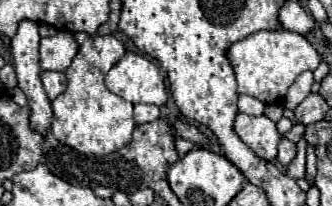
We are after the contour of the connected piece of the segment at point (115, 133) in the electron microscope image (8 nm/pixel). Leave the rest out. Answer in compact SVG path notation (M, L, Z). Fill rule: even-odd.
M75 32L73 38L79 44L79 50L71 66L65 70L67 90L51 102L51 130L61 144L67 144L81 154L111 154L131 142L131 132L135 128L133 104L109 92L103 84L105 74L123 58L125 48L113 34L91 36L87 32Z

